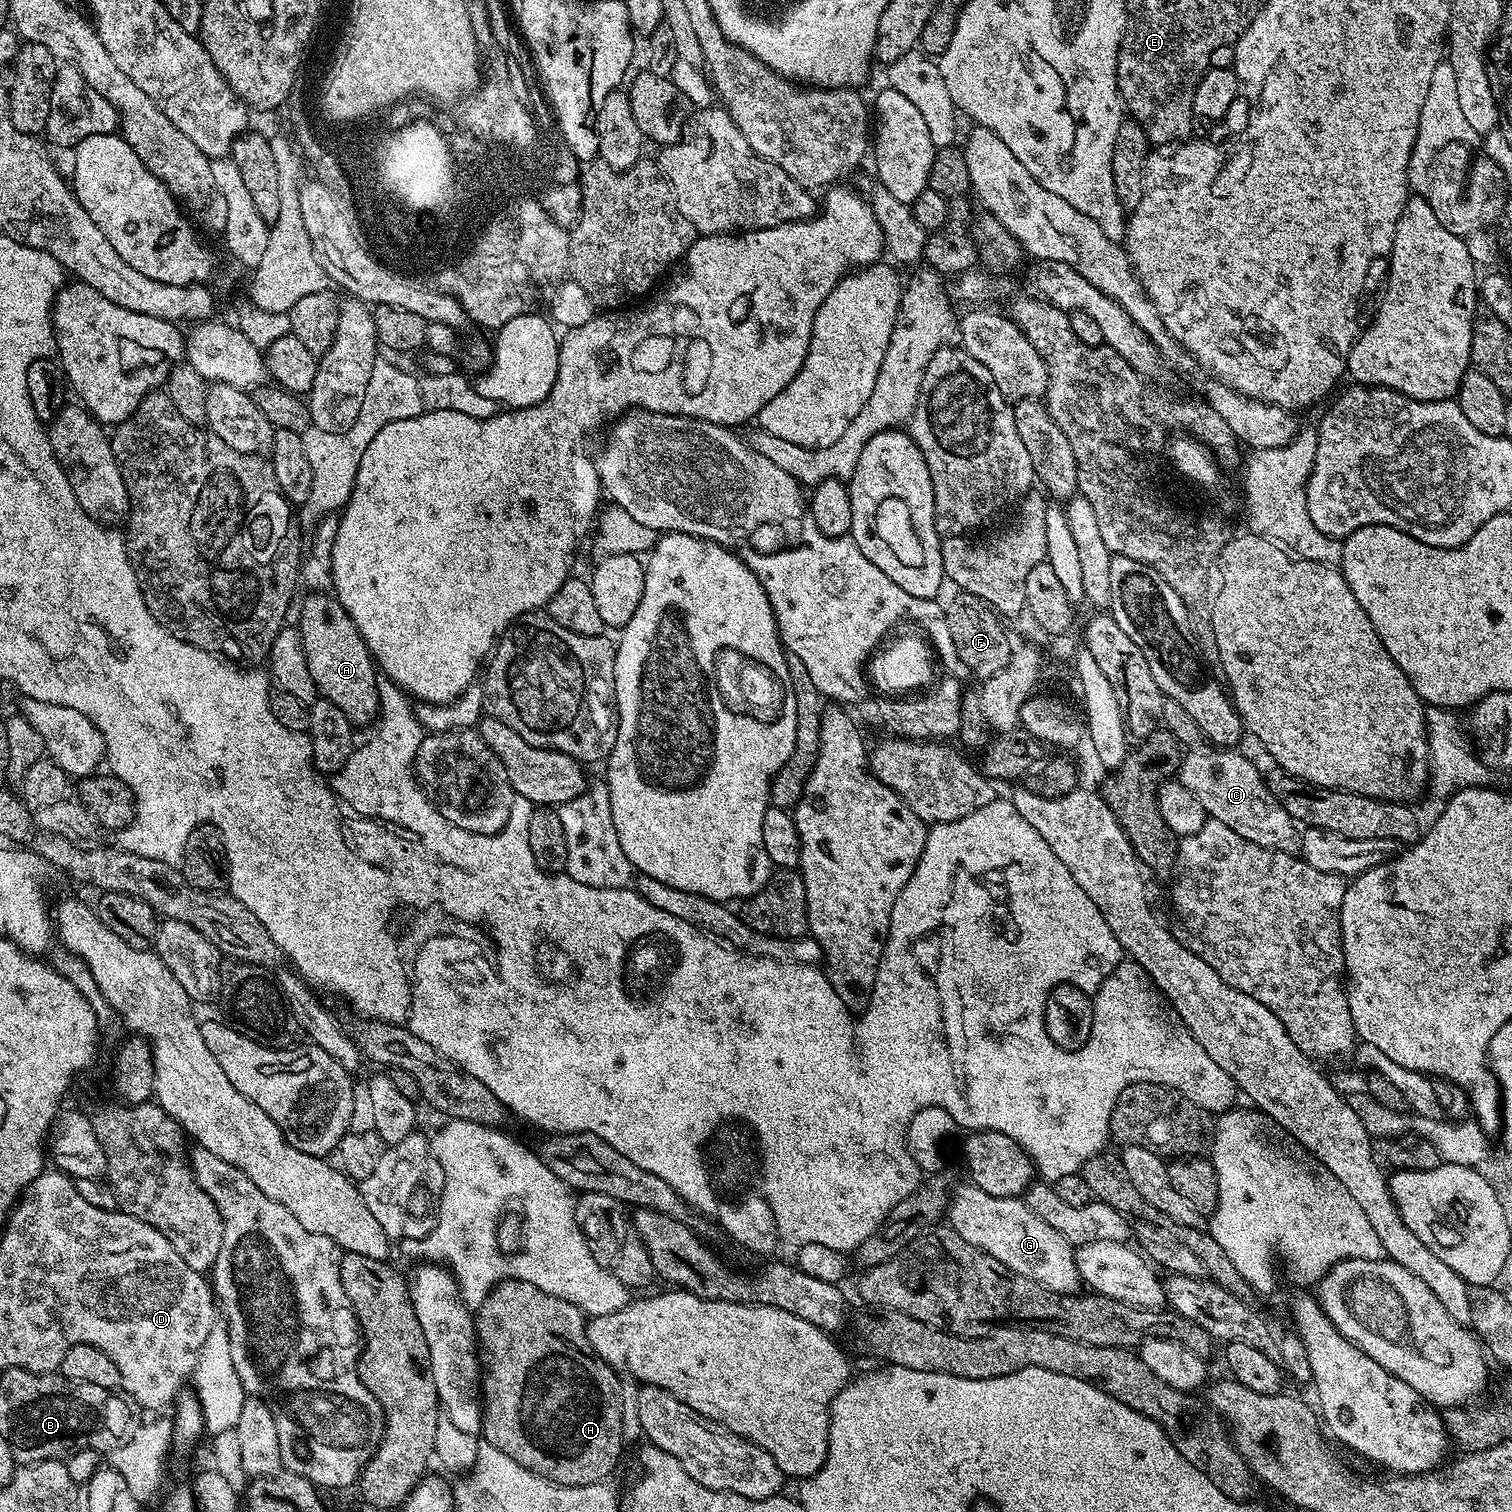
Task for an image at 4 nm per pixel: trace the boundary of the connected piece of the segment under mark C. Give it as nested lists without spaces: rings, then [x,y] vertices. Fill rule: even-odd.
[[[1193,747],[1183,753],[1178,779],[1194,798],[1198,798],[1198,802],[1202,802],[1202,810],[1206,810],[1209,818],[1222,822],[1222,826],[1230,826],[1234,834],[1242,834],[1242,838],[1263,848],[1288,850],[1297,843],[1298,828],[1292,816],[1282,810],[1278,798],[1270,794],[1262,779],[1262,772],[1240,750]]]

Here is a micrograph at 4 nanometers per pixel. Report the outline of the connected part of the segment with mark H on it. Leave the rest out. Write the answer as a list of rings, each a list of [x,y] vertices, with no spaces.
[[[501,1280],[499,1284],[495,1284],[488,1296],[480,1303],[479,1308],[475,1309],[474,1319],[476,1321],[476,1342],[478,1345],[478,1355],[480,1357],[480,1370],[482,1373],[482,1403],[484,1405],[484,1427],[482,1436],[485,1441],[494,1446],[498,1446],[498,1450],[502,1450],[502,1454],[510,1454],[510,1458],[514,1458],[514,1462],[518,1462],[522,1466],[526,1466],[526,1470],[530,1470],[533,1476],[541,1476],[546,1478],[550,1484],[565,1484],[566,1486],[586,1486],[587,1484],[599,1484],[609,1479],[608,1475],[616,1468],[616,1463],[620,1460],[620,1451],[624,1448],[624,1396],[620,1393],[620,1380],[615,1368],[610,1367],[602,1357],[583,1352],[580,1348],[575,1348],[572,1344],[588,1344],[588,1325],[586,1323],[586,1313],[581,1310],[574,1302],[566,1302],[562,1298],[554,1298],[554,1294],[546,1294],[546,1290],[538,1290],[538,1286],[534,1286],[530,1282],[522,1282],[521,1280]]]

